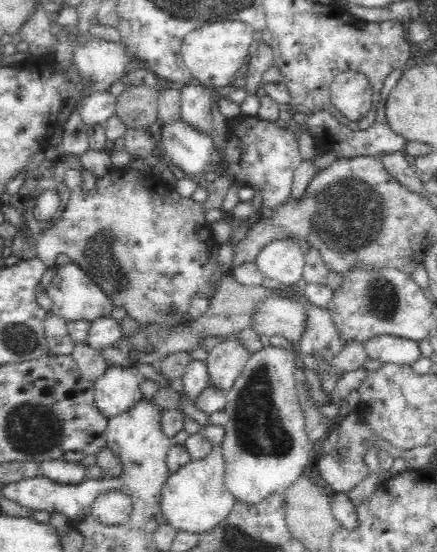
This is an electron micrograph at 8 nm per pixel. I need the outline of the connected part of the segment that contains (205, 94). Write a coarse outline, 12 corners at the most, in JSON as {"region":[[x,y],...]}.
{"region":[[191,82],[179,88],[181,121],[212,136],[215,92]]}

